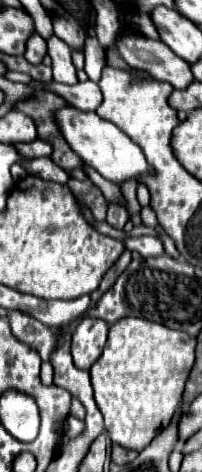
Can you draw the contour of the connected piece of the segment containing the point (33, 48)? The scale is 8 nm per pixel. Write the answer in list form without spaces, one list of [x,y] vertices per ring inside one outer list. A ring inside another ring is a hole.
[[[35,33],[29,41],[27,41],[27,51],[25,51],[25,59],[33,65],[40,64],[43,57],[47,54],[47,45],[45,40]]]

